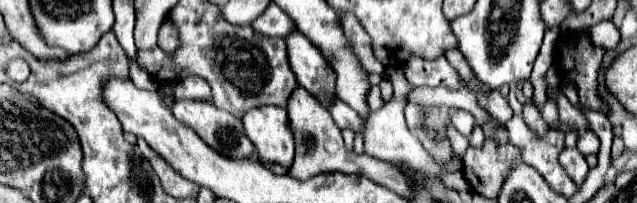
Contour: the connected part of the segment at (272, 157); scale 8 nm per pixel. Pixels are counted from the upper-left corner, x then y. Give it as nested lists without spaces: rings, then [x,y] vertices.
[[[273,105],[253,108],[243,116],[243,130],[263,164],[291,166],[295,144],[287,128],[287,109]]]

